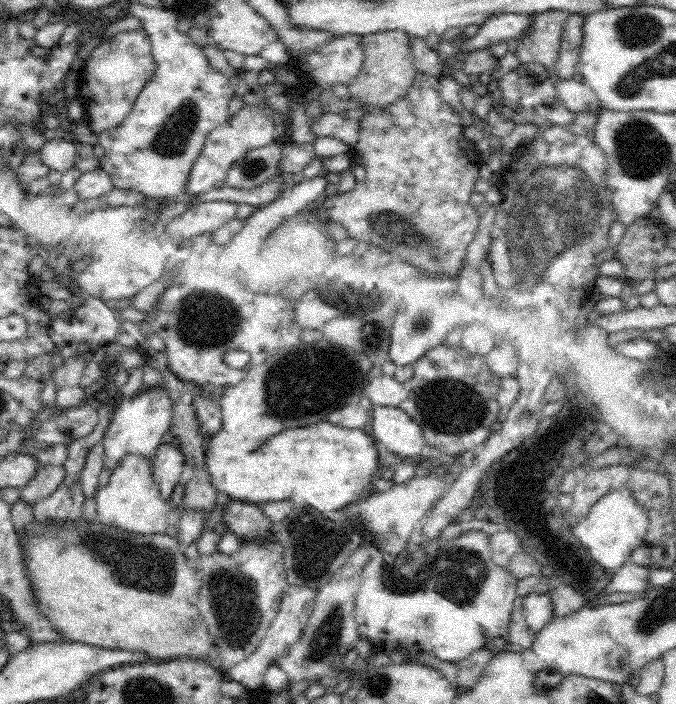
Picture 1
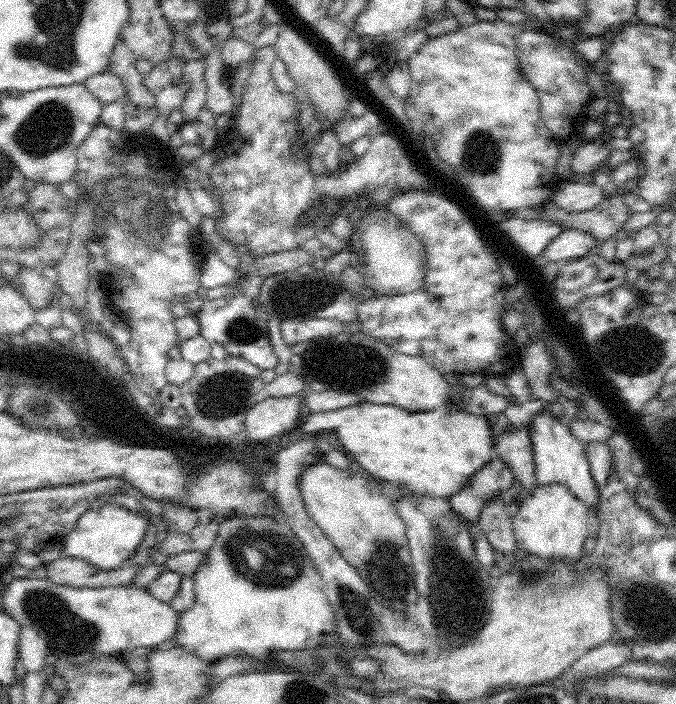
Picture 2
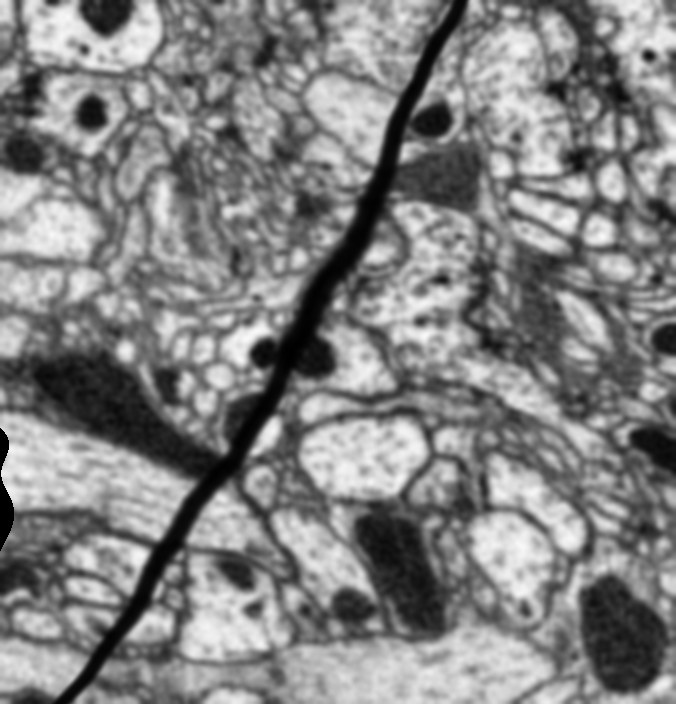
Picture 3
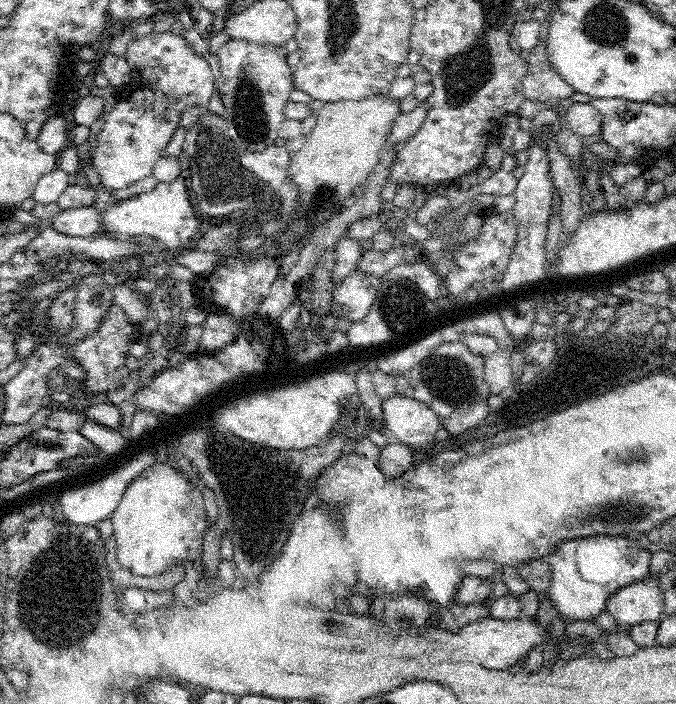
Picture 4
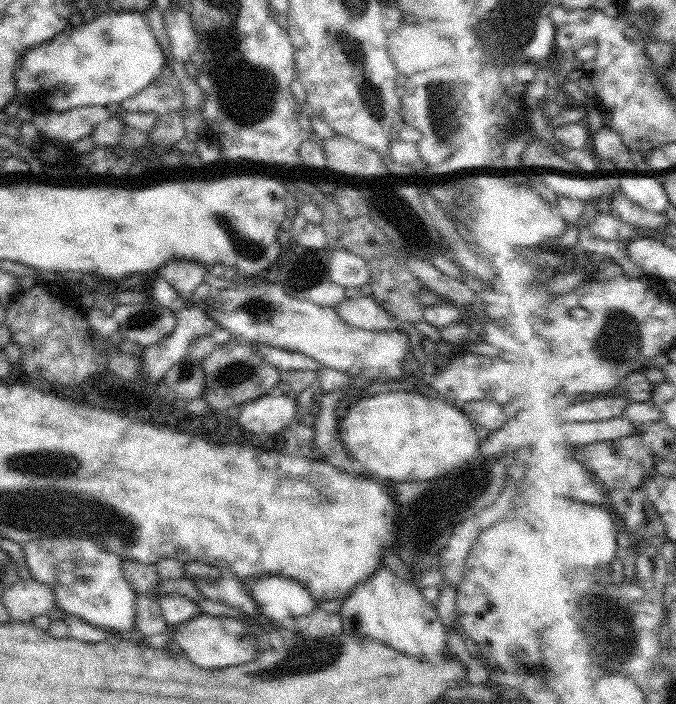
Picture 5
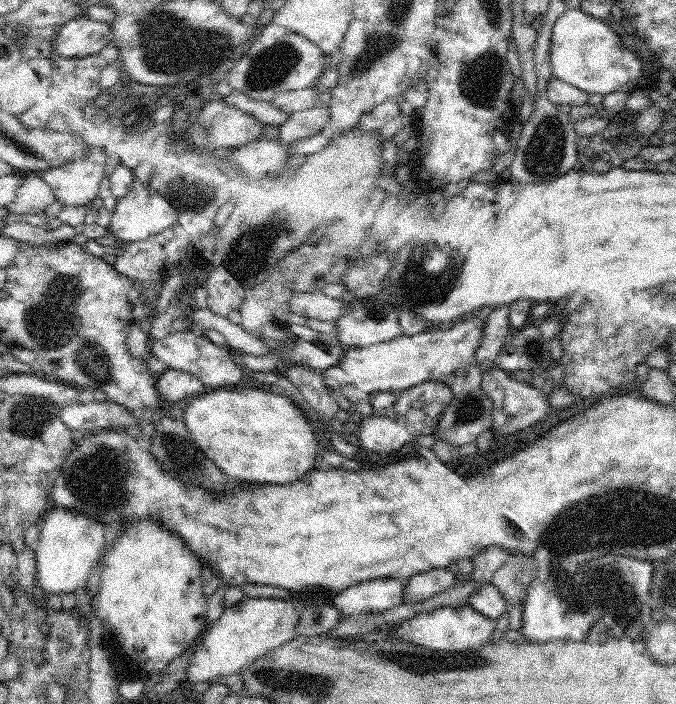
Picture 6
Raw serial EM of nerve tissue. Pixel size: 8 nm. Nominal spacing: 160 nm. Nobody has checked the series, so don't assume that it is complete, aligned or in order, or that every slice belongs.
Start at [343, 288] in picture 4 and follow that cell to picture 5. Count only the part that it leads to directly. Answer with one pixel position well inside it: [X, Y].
[345, 269]

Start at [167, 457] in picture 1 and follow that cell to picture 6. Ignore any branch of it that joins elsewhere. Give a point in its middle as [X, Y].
[174, 384]

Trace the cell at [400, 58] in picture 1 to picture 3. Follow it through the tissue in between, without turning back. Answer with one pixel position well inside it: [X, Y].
[370, 121]

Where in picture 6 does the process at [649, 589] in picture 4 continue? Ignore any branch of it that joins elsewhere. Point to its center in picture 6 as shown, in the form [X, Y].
[667, 642]

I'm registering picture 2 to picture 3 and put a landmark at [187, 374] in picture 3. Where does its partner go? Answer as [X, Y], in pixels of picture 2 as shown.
[165, 358]

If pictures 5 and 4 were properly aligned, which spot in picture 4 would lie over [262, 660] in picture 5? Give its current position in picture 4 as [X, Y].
[406, 627]

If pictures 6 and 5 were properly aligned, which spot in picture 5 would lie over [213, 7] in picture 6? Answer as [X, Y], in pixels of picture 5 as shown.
[477, 5]

